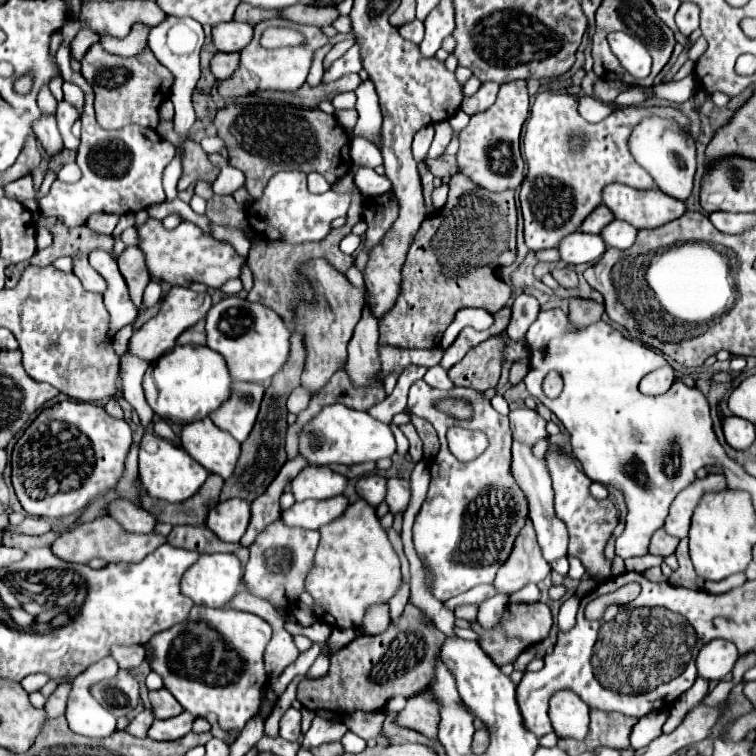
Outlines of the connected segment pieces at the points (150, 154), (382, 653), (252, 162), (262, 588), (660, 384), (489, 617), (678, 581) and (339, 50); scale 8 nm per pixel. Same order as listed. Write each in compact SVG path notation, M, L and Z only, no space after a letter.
M76 19L68 21L62 29L62 43L56 49L56 61L60 65L64 81L78 85L84 91L86 107L82 115L82 143L78 149L76 163L82 169L82 179L78 183L62 183L54 181L48 195L40 199L40 215L56 217L66 227L82 225L90 213L114 213L124 215L128 211L142 211L148 205L162 203L166 199L162 189L162 173L166 165L174 159L172 143L164 141L154 129L144 129L136 125L128 125L124 129L106 131L96 123L94 117L94 91L82 79L80 73L70 71L70 44L80 31L80 23Z
M406 605L404 613L394 619L390 623L390 627L380 633L380 635L360 635L356 637L352 643L348 643L346 647L342 647L338 653L334 653L330 657L330 671L328 677L324 679L304 679L298 685L298 701L312 711L318 709L330 709L338 715L344 713L352 713L354 709L362 709L362 711L378 711L384 707L384 703L392 697L392 695L416 695L418 691L422 691L424 687L430 685L432 681L432 667L436 667L436 647L440 647L440 643L444 643L444 635L442 631L432 625L432 627L424 627L424 623L420 623L420 609L416 609L414 605Z
M228 105L216 115L218 137L226 143L228 163L246 175L246 189L252 199L260 199L268 179L278 171L316 171L328 183L342 179L350 167L350 139L334 115L320 109L292 105Z
M276 519L266 527L264 533L256 537L250 547L250 561L244 571L248 591L274 607L292 607L298 603L298 595L304 591L304 579L312 567L312 559L318 547L320 535L310 529L296 529L284 525L282 519Z
M666 365L666 367L660 367L646 375L640 381L640 391L644 395L660 395L660 393L666 393L672 383L674 383L674 369L670 365Z
M500 593L496 597L490 597L484 603L480 603L478 621L482 623L482 627L486 627L486 629L494 627L500 621L502 611L506 609L506 603L508 603L508 595L500 595Z
M682 539L678 549L676 549L676 559L678 559L678 565L680 569L674 571L670 575L670 583L672 585L678 585L678 587L688 587L688 589L704 589L704 579L700 579L696 573L694 573L694 567L692 567L692 561L688 557L688 539Z
M342 41L342 43L336 43L336 45L332 47L332 51L324 57L324 71L328 71L328 67L330 67L336 59L340 59L352 45L354 45L354 41Z

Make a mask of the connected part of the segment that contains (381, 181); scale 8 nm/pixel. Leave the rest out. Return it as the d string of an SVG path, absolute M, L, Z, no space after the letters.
M360 169L354 177L356 185L360 187L364 197L372 197L372 195L384 195L386 191L392 189L392 183L386 175L378 175L374 169Z

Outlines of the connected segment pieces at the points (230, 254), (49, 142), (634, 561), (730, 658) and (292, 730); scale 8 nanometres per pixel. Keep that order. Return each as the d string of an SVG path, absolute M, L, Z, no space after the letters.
M148 217L146 223L138 227L138 247L146 257L150 277L180 287L190 287L190 283L204 283L208 287L218 289L228 279L240 277L242 267L246 263L246 259L238 255L230 243L214 239L190 221L182 221L176 229L168 231L164 229L162 221Z
M42 115L42 119L38 119L34 123L34 131L36 131L36 137L40 141L40 145L44 147L44 151L50 155L50 157L56 157L58 153L64 151L64 145L62 145L62 137L58 133L58 127L56 127L56 117L46 117Z
M648 553L642 557L633 557L626 559L624 563L627 572L635 571L642 573L650 567L661 566L663 563L663 557Z
M714 639L712 643L704 645L700 649L700 655L696 657L696 669L702 679L724 679L734 663L738 661L738 651L730 641Z
M290 707L280 719L280 735L284 739L298 739L300 735L300 711Z

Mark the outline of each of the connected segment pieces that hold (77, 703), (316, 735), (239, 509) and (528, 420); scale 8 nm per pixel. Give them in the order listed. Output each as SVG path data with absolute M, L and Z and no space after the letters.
M104 657L74 679L66 705L66 719L74 733L86 737L108 737L116 731L116 717L90 695L92 683L108 679L116 673L118 663L112 657Z
M314 717L312 721L312 727L308 729L308 733L304 735L304 749L314 749L314 747L320 747L324 743L334 743L334 741L340 741L342 735L346 733L346 725L344 723L334 723L334 721L328 721L324 717Z
M244 499L220 501L208 511L206 527L222 541L238 543L250 521L250 505Z
M528 407L510 413L510 427L512 427L512 437L528 447L534 447L536 441L548 437L546 421Z

